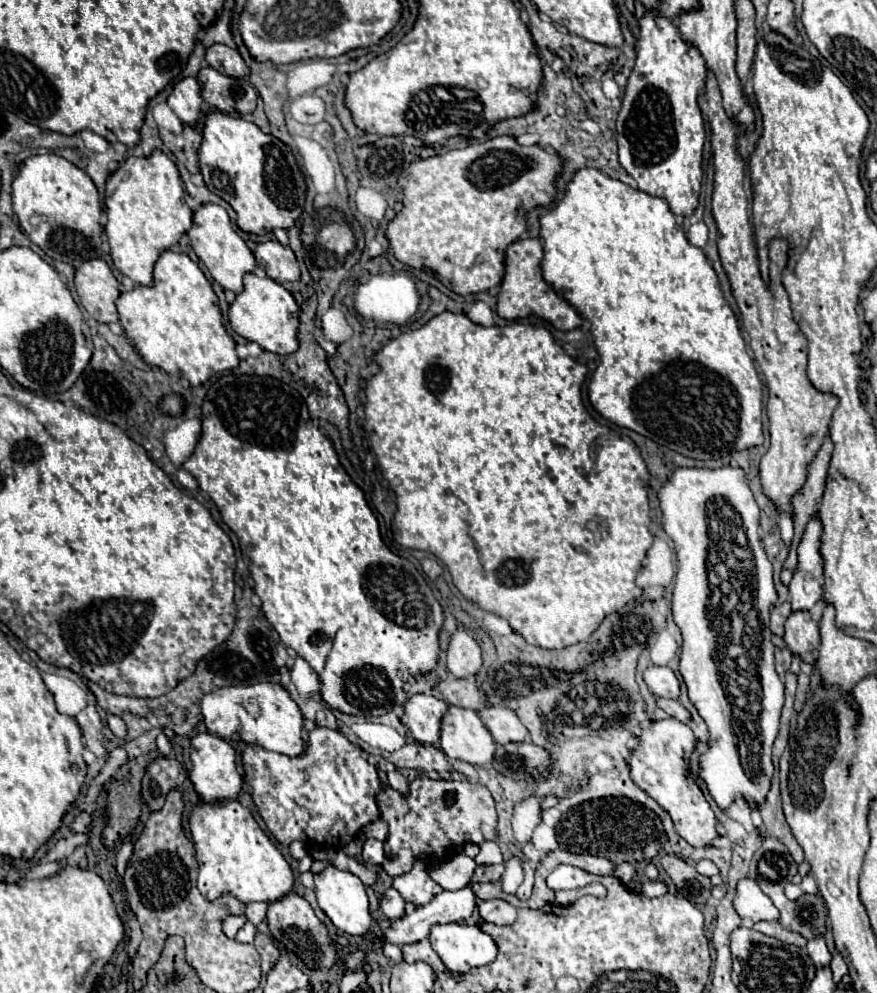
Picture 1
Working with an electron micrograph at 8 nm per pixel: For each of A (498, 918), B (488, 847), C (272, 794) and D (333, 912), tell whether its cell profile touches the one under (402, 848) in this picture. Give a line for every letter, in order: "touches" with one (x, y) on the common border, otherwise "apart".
A: apart
B: touches (488, 840)
C: touches (376, 802)
D: apart

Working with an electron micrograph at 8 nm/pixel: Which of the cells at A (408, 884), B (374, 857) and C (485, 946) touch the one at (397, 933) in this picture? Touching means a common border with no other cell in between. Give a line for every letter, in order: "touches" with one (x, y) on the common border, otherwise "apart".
A: touches (430, 900)
B: apart
C: touches (443, 923)

